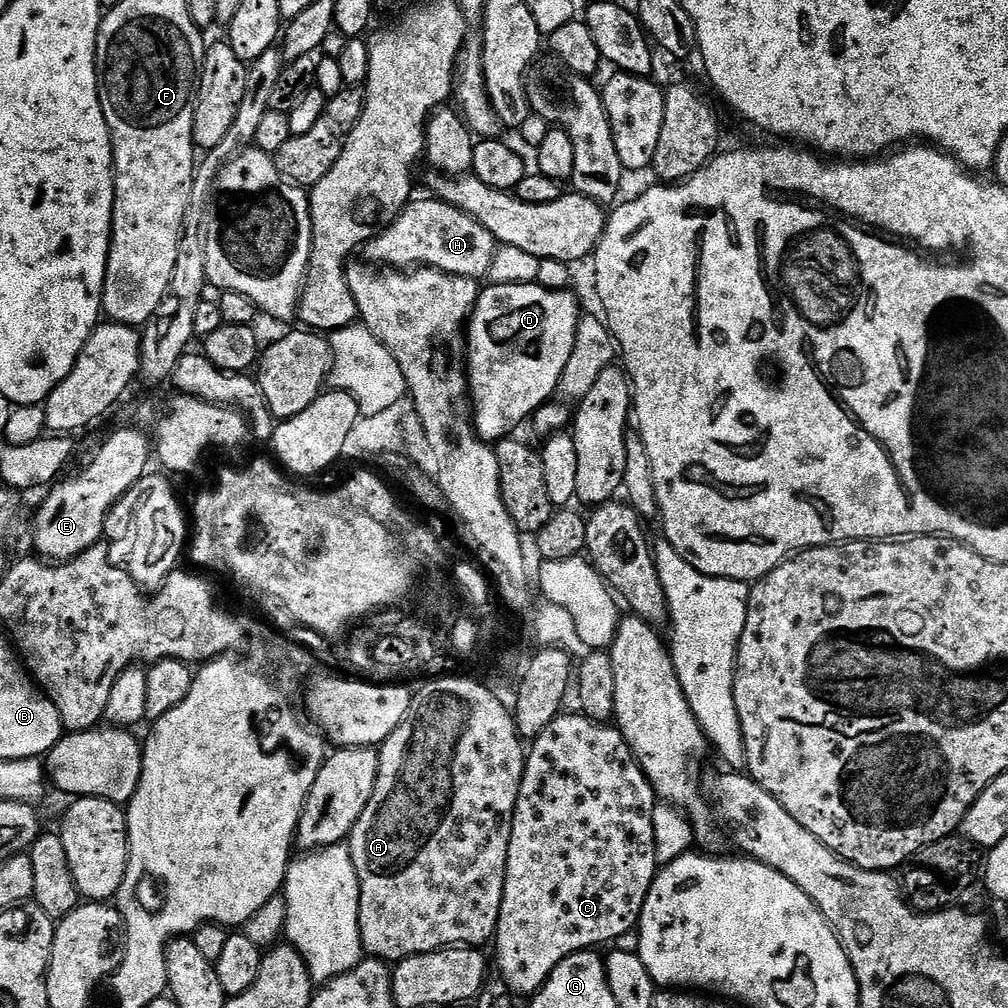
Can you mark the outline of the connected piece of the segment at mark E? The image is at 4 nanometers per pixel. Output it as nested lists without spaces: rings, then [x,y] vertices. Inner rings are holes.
[[[122,428],[114,433],[82,472],[61,479],[49,491],[53,492],[36,516],[36,548],[45,561],[73,560],[105,539],[104,527],[112,508],[146,475],[148,459],[151,461],[154,456],[153,441],[136,428]]]

